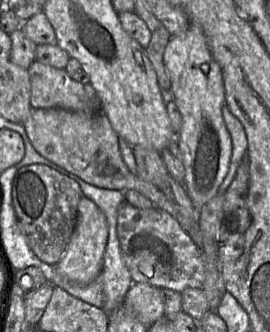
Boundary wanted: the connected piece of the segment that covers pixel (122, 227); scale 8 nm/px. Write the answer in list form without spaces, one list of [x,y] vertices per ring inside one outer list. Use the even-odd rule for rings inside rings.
[[[124,201],[118,209],[117,234],[122,256],[133,283],[147,283],[180,293],[187,287],[202,288],[205,280],[205,266],[200,248],[184,231],[176,218],[168,212],[154,206],[148,209],[137,208]]]

